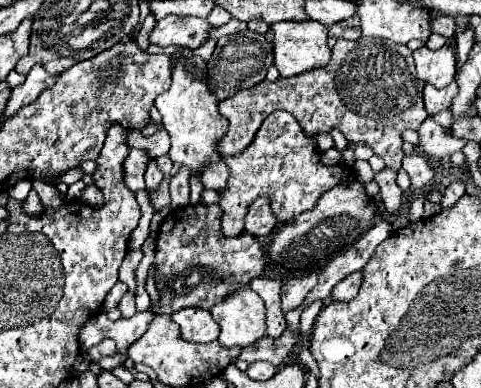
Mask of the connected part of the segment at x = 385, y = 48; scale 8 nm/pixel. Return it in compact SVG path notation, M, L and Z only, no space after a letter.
M362 37L360 41L338 39L328 65L296 77L280 77L274 83L264 79L220 101L220 113L228 119L228 131L216 143L216 149L220 155L238 155L252 143L262 121L272 111L282 109L294 115L306 137L314 139L318 133L338 129L348 142L370 145L386 161L386 167L398 171L404 155L402 133L406 129L418 129L428 117L422 103L422 89L424 81L416 79L412 51L406 45L372 37Z

